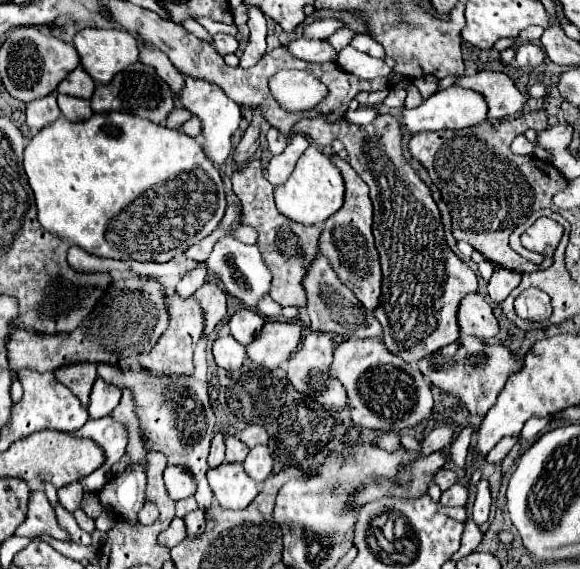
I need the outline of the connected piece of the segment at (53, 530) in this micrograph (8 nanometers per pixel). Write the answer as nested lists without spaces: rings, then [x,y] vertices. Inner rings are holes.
[[[34,490],[32,500],[28,504],[28,520],[18,528],[18,536],[34,538],[38,534],[48,534],[48,536],[52,536],[56,540],[64,540],[64,542],[70,540],[70,534],[64,528],[60,528],[54,508],[50,506],[46,494]]]

